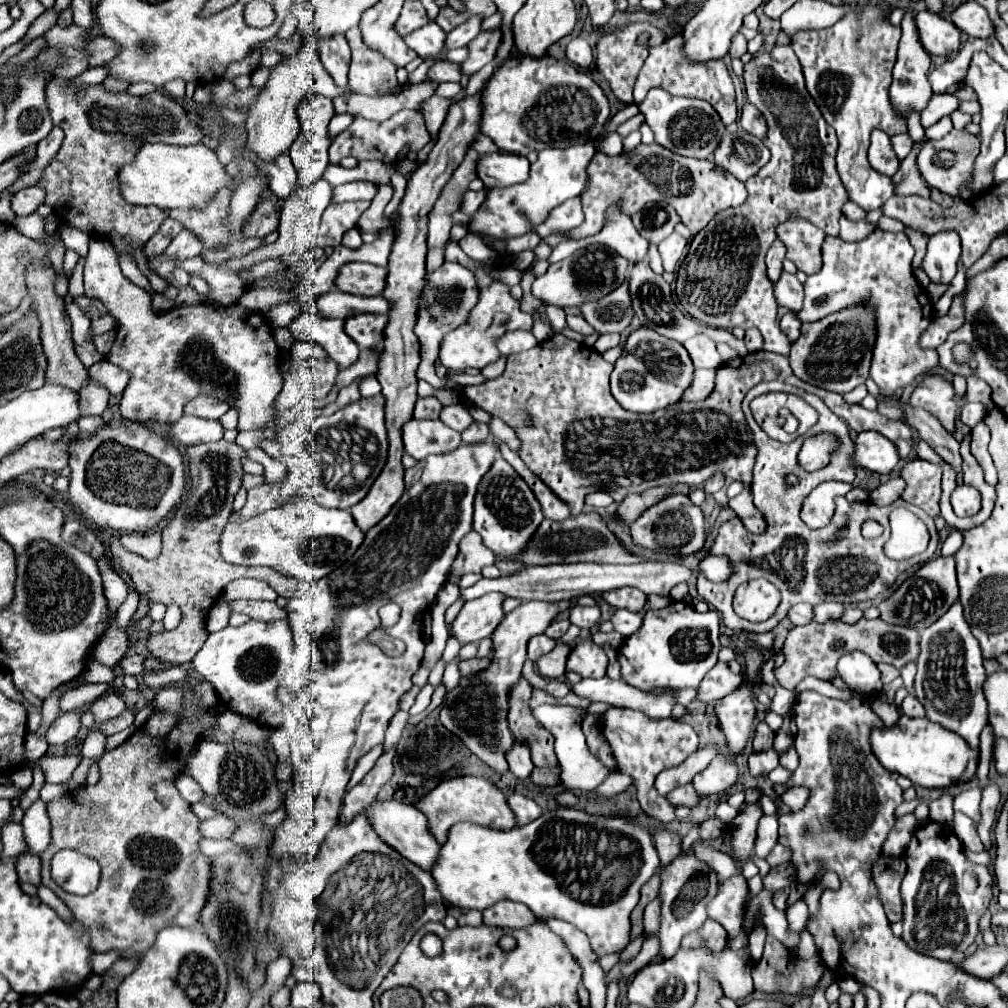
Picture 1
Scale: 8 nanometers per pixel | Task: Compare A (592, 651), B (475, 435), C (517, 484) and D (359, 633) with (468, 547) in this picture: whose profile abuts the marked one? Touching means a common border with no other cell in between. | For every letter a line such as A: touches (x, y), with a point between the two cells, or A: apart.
A: apart
B: apart
C: touches (485, 545)
D: touches (458, 550)

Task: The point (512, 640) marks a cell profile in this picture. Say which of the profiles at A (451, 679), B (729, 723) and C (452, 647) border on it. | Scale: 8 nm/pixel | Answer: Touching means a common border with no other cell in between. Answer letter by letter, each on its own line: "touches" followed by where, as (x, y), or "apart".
A: touches (455, 686)
B: apart
C: apart

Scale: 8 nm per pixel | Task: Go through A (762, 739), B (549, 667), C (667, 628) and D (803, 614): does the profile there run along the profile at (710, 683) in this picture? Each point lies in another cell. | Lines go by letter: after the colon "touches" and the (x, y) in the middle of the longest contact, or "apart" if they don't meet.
A: apart
B: apart
C: touches (707, 673)
D: apart

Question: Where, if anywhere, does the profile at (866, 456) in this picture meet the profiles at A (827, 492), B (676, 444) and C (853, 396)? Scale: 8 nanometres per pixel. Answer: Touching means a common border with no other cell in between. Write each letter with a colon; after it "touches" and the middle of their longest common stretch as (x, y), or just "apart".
A: apart
B: touches (885, 437)
C: apart

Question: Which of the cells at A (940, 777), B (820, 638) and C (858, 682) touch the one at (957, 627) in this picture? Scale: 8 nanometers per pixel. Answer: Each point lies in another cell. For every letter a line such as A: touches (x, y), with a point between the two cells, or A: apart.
A: touches (952, 731)
B: touches (919, 647)
C: apart

